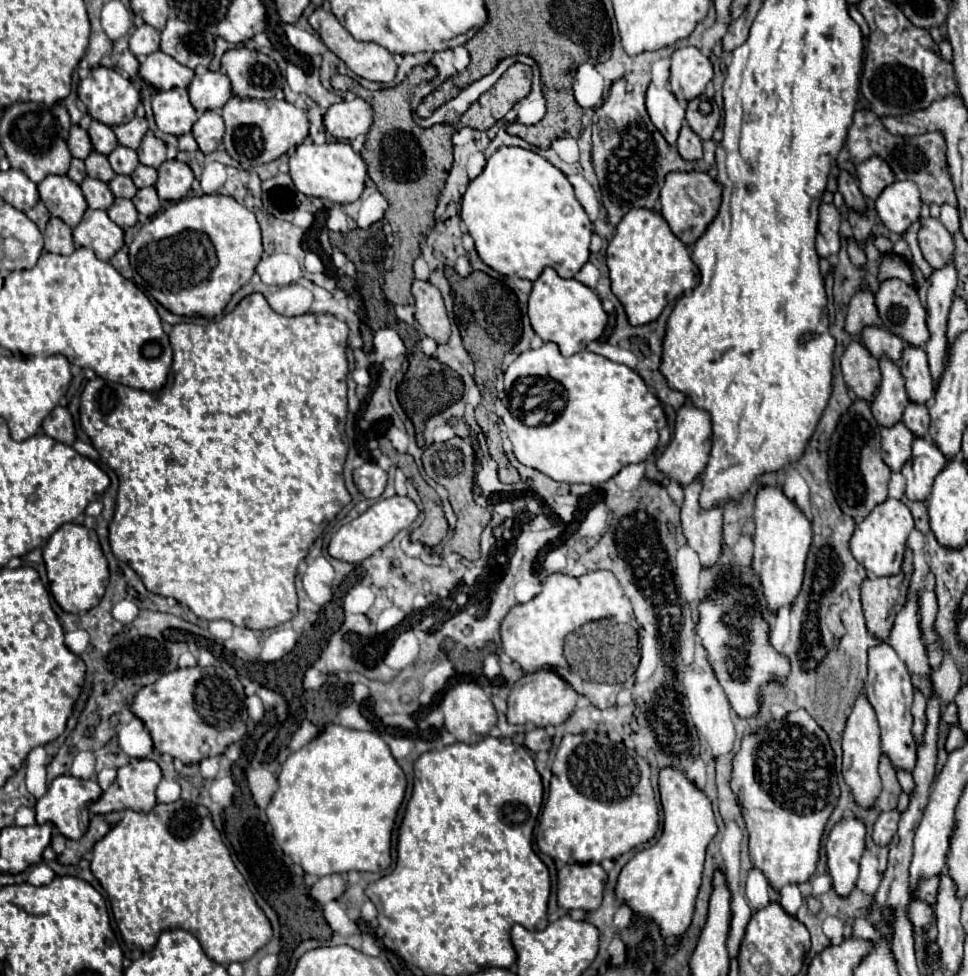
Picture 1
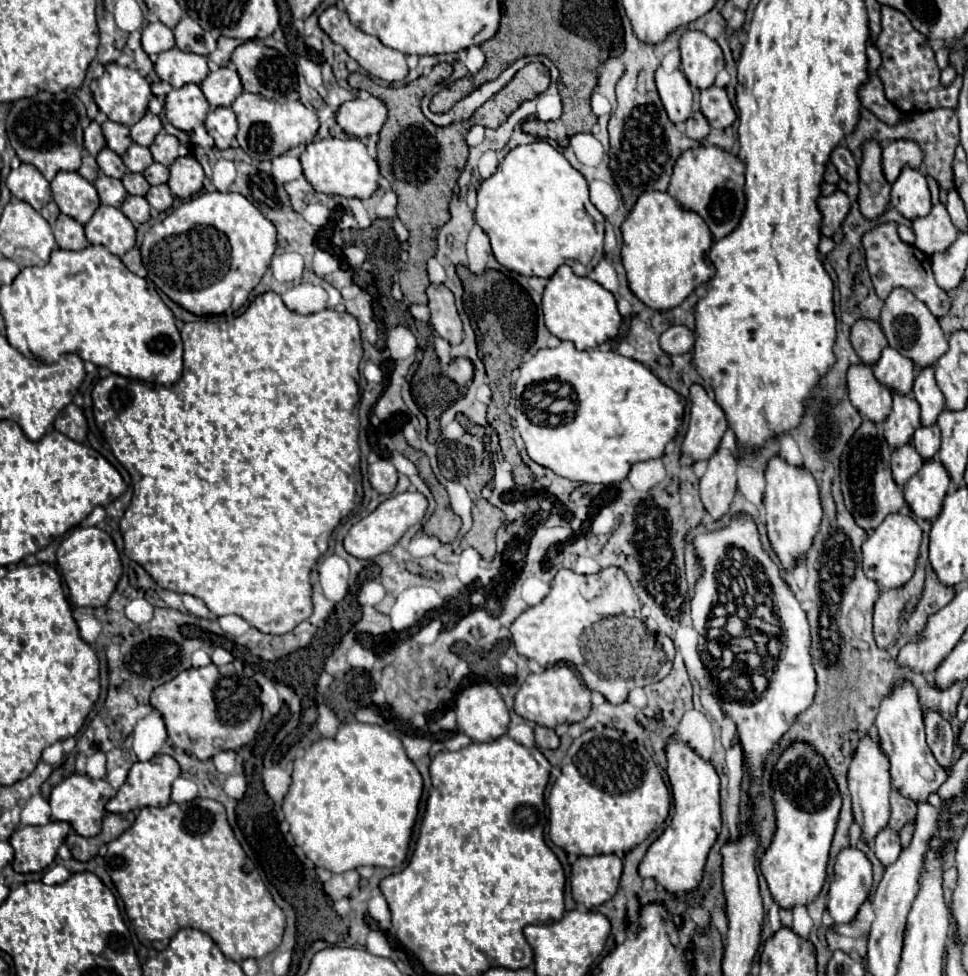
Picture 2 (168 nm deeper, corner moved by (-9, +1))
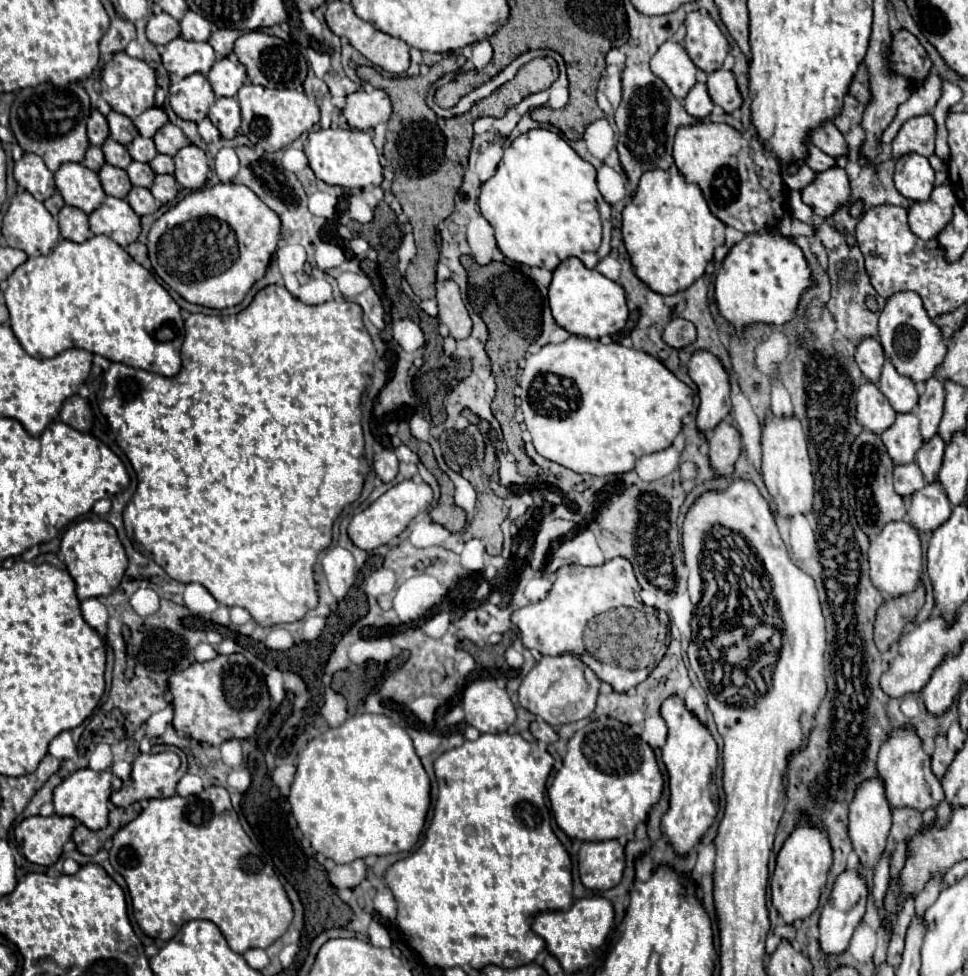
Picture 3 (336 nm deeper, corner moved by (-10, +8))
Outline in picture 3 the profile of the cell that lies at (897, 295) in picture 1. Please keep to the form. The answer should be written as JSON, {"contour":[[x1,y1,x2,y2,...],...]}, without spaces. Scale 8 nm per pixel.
{"contour":[[902,291,892,295,886,301,884,311,880,313,880,331,878,331,884,355,892,361,894,369,912,379,914,383,924,383,934,375,936,367,944,361,946,341,942,339,940,329,932,323,928,313,922,307,922,299,914,291]]}

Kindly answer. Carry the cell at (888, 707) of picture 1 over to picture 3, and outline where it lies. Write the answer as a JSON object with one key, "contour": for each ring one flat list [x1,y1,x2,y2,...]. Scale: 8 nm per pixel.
{"contour":[[898,729,882,745,878,755,878,777,884,783,884,795,892,809,910,807,924,813,926,809,936,809,944,799,942,785,930,769,930,757,924,753,922,743,914,731]]}

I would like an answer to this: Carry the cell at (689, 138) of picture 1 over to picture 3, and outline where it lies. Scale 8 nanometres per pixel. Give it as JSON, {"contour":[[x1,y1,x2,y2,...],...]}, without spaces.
{"contour":[[696,83,690,89,690,93,684,97,684,107,686,107,686,111,690,115,694,115,698,119,704,119,704,117,708,117,712,113,714,103,712,103,712,99,710,99,708,89,706,89,704,83]]}

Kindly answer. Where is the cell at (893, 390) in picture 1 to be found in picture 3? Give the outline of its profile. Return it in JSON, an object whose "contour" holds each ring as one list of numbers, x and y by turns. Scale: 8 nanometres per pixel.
{"contour":[[914,413,896,415,894,425,888,431,884,431,880,437,894,465,908,465,916,461,916,453,924,443,918,427,918,417]]}

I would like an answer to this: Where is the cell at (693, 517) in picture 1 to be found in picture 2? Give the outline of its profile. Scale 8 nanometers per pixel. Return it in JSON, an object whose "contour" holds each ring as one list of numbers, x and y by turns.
{"contour":[[719,448,711,458,707,472,701,478,699,494,705,512,719,520,729,512,729,506,737,492,737,460,727,448]]}

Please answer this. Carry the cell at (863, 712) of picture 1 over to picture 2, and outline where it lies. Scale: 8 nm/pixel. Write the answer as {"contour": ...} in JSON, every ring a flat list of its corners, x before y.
{"contour":[[867,734,867,736,863,736,863,740,859,740,853,762,849,766,847,782,849,782,849,792,851,792,851,798,853,798,853,816,863,830,863,838,867,842,873,842,875,834,887,826,887,820,889,820,889,792,891,792,889,760,887,760,887,754,881,750,881,744,879,744,877,736]]}

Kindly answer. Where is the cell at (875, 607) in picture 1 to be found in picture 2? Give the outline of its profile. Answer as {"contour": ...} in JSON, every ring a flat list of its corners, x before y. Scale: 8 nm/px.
{"contour":[[915,576,915,582,907,582,903,588,893,590,881,590,879,598,875,602,875,614,873,614,873,634,879,648,887,648,897,640,899,634,899,616,905,610,907,604,917,604,921,598,923,580]]}

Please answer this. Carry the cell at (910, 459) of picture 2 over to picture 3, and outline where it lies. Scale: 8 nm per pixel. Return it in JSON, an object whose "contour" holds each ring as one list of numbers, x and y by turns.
{"contour":[[916,463,894,467,894,489,900,497,908,499,912,497,912,493,916,493,916,489,922,489,924,485,926,481]]}

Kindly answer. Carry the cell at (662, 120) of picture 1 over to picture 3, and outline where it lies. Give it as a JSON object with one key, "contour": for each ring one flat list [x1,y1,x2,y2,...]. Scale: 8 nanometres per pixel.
{"contour":[[664,41,652,57,650,67,652,73,660,77,678,99,684,99,696,85,698,67,688,57,688,51,676,41]]}

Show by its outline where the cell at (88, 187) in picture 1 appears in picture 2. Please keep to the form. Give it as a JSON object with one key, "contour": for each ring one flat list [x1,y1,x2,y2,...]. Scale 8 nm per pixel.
{"contour":[[99,174,97,180,93,182,99,198,101,198,101,204,107,204,107,206,115,206,119,208,127,196,127,190,123,188,121,180,115,180,115,178,109,178,105,174]]}

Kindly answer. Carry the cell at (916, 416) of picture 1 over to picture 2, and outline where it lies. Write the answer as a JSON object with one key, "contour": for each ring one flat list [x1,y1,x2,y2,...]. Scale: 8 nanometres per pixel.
{"contour":[[931,424,931,426,919,426,913,434,913,446,917,448,917,452,929,460,937,454,939,450,939,444,941,444,941,432,939,432,939,426,937,424]]}

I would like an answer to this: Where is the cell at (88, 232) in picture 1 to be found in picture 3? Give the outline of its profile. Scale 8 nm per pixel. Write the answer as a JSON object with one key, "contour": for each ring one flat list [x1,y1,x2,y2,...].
{"contour":[[106,197,106,201,88,217,94,235,108,235,120,247,128,247,140,235,140,217,124,199]]}

